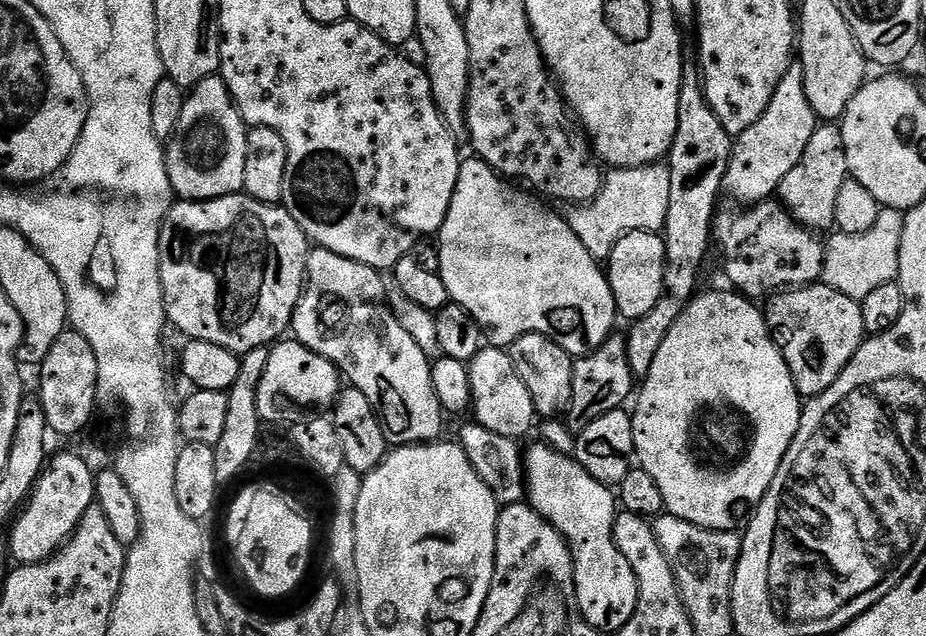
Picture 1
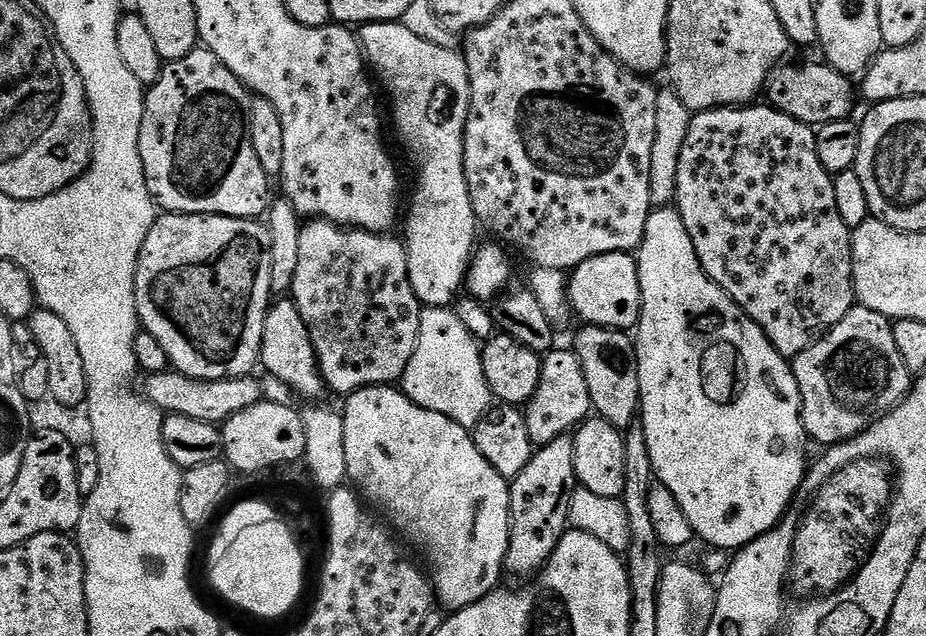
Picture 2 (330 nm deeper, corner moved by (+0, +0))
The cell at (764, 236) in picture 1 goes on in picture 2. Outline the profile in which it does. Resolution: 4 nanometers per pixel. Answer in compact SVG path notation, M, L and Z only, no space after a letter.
M756 107L711 108L693 115L678 157L674 207L686 226L686 234L690 234L690 242L694 242L698 262L705 274L764 331L766 338L770 338L781 354L786 358L794 358L816 343L835 324L842 322L842 318L846 318L848 311L857 303L852 281L852 229L846 226L846 222L842 222L842 214L838 214L838 206L834 202L833 173L824 169L822 158L818 158L816 128L790 118L790 114L782 114L777 108Z

